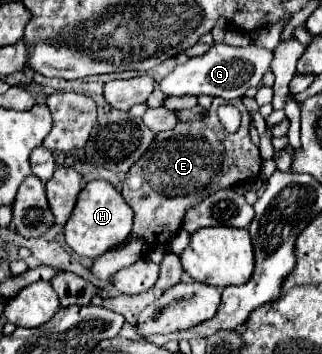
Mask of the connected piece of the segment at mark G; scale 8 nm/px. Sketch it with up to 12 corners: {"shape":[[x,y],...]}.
{"shape":[[222,42],[163,78],[167,96],[241,98],[259,86],[273,52]]}

